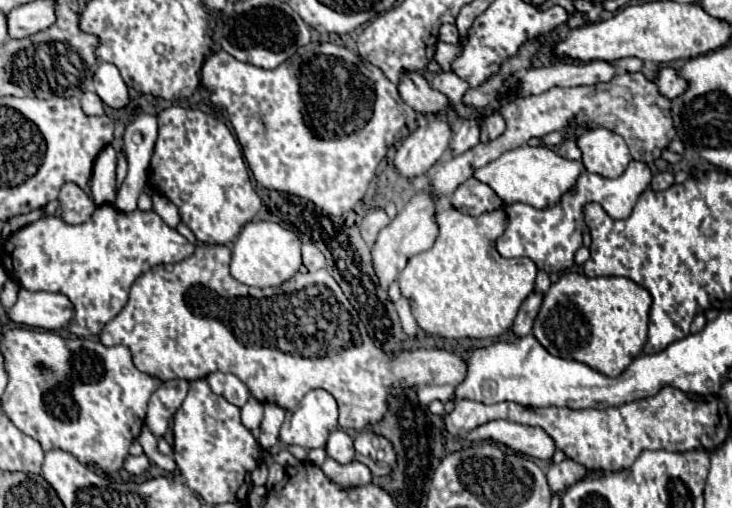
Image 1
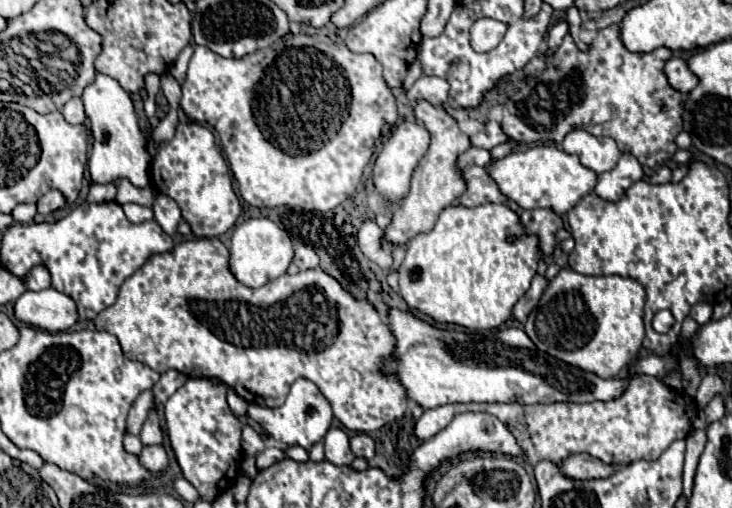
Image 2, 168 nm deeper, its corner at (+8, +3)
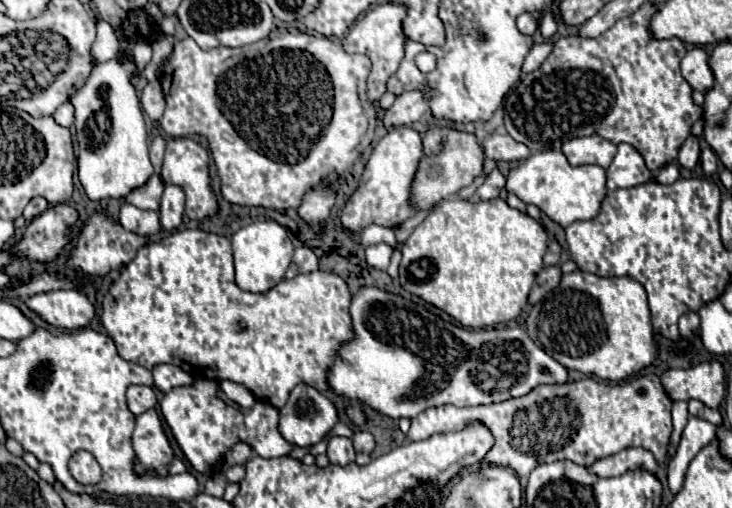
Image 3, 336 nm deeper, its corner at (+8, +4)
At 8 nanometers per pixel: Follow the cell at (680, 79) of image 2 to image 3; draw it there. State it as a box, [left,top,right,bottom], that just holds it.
[681,48,713,90]

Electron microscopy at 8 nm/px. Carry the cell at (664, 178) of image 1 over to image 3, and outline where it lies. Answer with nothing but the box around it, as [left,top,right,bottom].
[657,164,681,184]

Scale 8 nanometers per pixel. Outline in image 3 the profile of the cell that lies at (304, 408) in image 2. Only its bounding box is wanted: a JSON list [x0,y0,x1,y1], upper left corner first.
[279,386,337,446]

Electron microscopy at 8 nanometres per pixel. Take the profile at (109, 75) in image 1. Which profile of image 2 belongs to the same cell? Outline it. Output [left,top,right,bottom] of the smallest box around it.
[81,73,151,187]

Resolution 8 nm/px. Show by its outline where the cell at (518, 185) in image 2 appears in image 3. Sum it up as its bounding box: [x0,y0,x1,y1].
[505,150,605,228]

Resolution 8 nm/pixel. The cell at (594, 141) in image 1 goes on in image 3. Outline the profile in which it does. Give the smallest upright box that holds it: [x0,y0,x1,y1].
[563,134,617,168]

